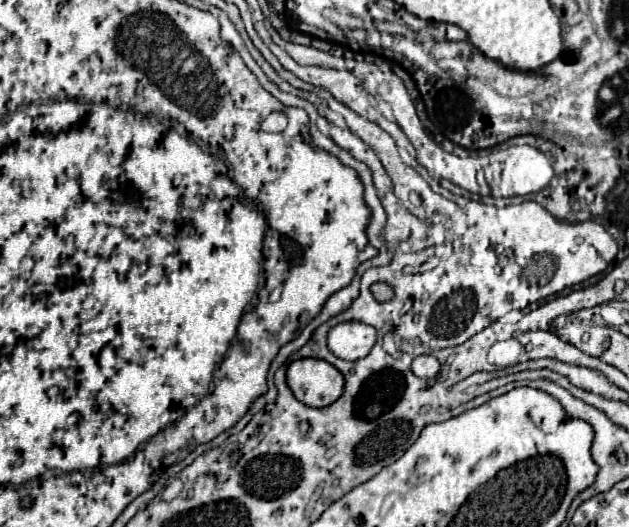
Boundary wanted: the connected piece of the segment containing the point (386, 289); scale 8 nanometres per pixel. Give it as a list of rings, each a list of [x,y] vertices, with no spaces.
[[[376,282],[376,284],[372,284],[372,296],[374,296],[378,302],[386,302],[386,300],[390,300],[392,294],[394,294],[394,290],[392,290],[388,284],[384,284],[384,282]]]

